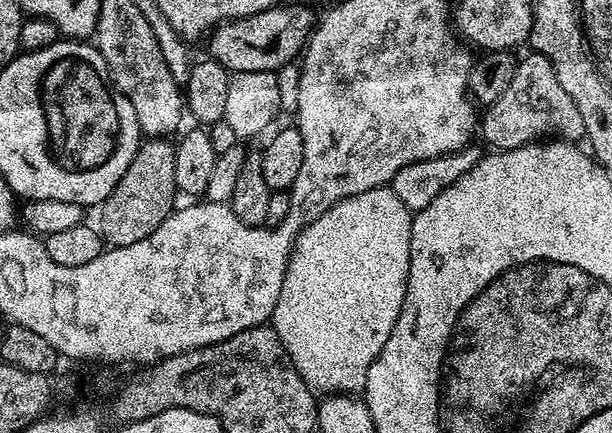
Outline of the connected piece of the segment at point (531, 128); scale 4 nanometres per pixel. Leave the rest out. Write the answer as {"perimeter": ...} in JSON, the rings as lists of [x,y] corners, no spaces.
{"perimeter":[[[529,51],[528,56],[520,56],[516,62],[514,78],[510,86],[502,90],[502,98],[483,109],[478,132],[496,150],[520,148],[524,144],[543,141],[545,138],[559,138],[569,142],[585,139],[582,114],[574,106],[574,98],[562,90],[554,66],[540,52]]]}

